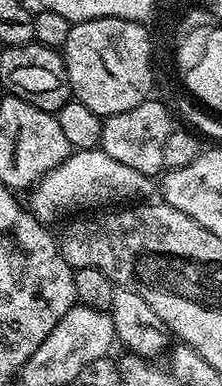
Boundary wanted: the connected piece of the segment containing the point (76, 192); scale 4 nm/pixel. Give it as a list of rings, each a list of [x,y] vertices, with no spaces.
[[[74,150],[63,164],[53,168],[44,179],[29,189],[28,210],[39,222],[51,222],[50,220],[58,220],[61,216],[69,217],[71,214],[82,214],[87,210],[113,205],[110,204],[113,200],[122,200],[125,196],[130,199],[127,201],[137,201],[145,197],[142,195],[149,190],[150,184],[151,177],[140,174],[140,170],[132,170],[132,166],[123,166],[116,162],[116,158],[108,158],[108,154],[100,150]]]

